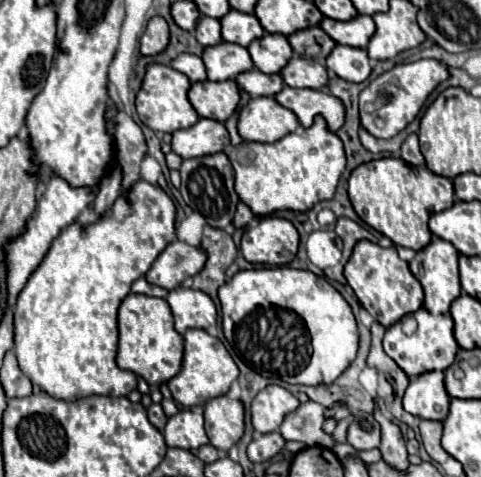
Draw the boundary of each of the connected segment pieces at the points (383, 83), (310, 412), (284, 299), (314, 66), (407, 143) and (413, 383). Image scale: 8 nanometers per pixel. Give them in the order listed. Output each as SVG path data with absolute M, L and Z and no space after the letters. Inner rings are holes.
M418 60L412 64L398 64L392 70L380 74L360 92L360 124L376 138L392 138L400 130L404 130L416 116L418 110L424 106L430 92L448 78L448 70L438 60ZM376 118L384 118L384 128L374 124Z
M312 400L300 404L280 426L280 432L286 440L298 440L308 446L332 448L334 440L322 432L324 408Z
M288 266L240 270L230 282L222 284L218 298L222 302L226 340L248 368L266 378L280 378L288 384L332 384L356 358L358 328L348 302L332 284L328 284L326 278L320 278L308 270Z
M292 56L290 62L280 72L284 84L292 88L314 88L320 90L328 84L326 66L314 58Z
M410 134L410 136L404 140L400 152L402 152L402 160L406 160L408 164L412 164L412 166L422 166L422 164L424 164L424 156L422 156L422 152L420 152L418 136L416 136L416 134Z
M424 372L410 380L404 392L404 410L428 418L428 420L444 420L448 416L450 396L444 388L442 372Z

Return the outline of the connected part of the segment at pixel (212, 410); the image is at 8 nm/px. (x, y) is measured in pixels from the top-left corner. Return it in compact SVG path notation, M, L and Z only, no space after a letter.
M228 396L212 398L204 408L204 428L214 448L228 452L244 434L244 406Z

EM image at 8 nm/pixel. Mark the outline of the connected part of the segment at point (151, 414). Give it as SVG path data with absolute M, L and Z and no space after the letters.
M152 404L152 406L148 408L148 420L150 420L158 430L164 430L168 418L166 418L166 414L164 414L164 410L162 410L160 404Z

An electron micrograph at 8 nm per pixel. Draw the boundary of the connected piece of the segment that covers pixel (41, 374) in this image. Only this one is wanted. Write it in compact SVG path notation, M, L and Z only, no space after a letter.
M140 180L130 190L128 198L118 198L110 214L94 224L66 226L52 242L40 266L32 272L26 286L18 294L14 308L14 352L20 370L32 384L58 400L74 402L88 396L128 396L138 388L134 372L116 366L118 344L118 306L130 292L130 284L144 276L158 254L176 238L174 236L176 210L172 200L158 186Z

